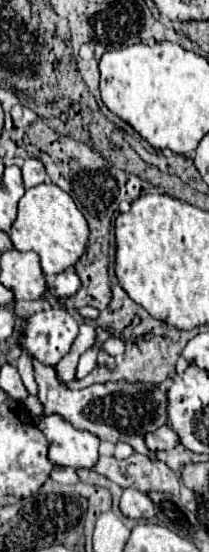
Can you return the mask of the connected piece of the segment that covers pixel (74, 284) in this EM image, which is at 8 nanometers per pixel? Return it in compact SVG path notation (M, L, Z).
M70 266L68 270L52 276L52 278L48 280L48 290L50 290L50 294L54 294L56 298L72 296L72 294L78 292L78 288L80 288L80 278L78 278L78 274L74 272L72 266Z

